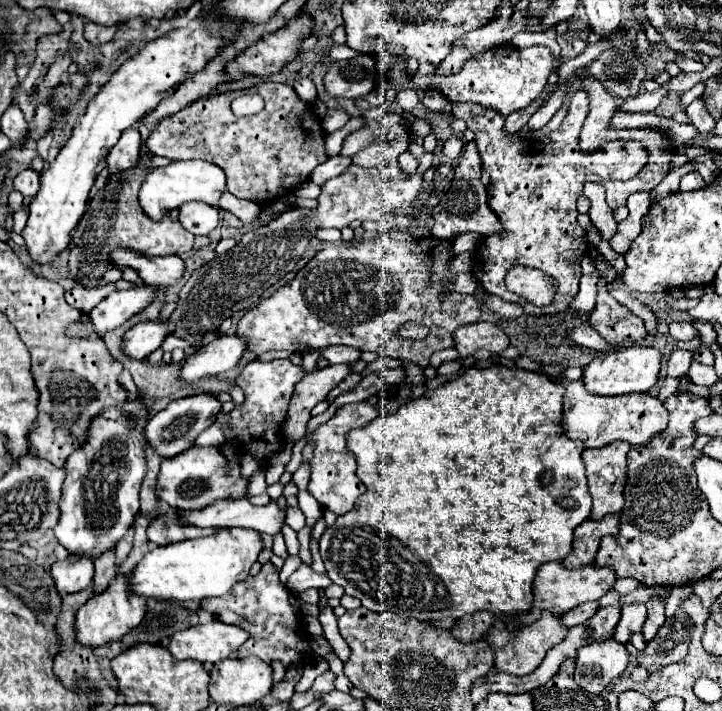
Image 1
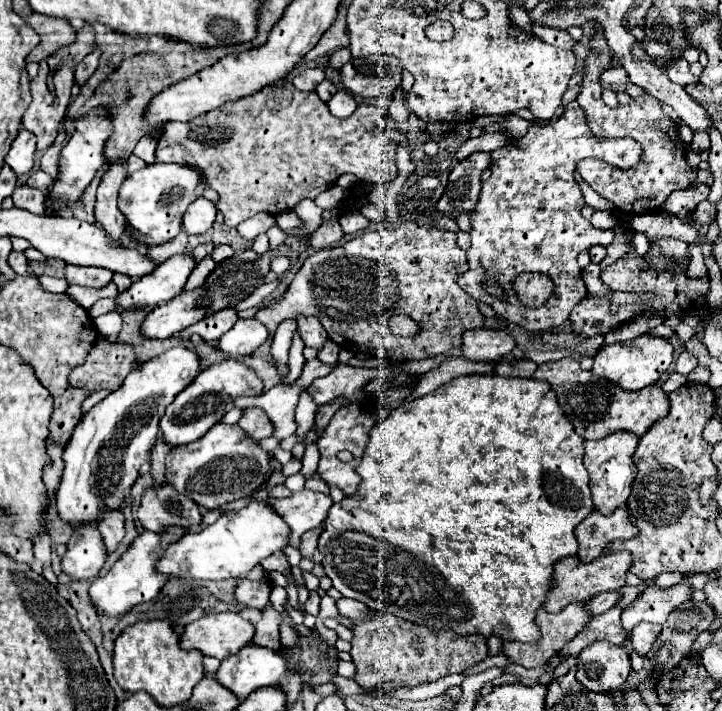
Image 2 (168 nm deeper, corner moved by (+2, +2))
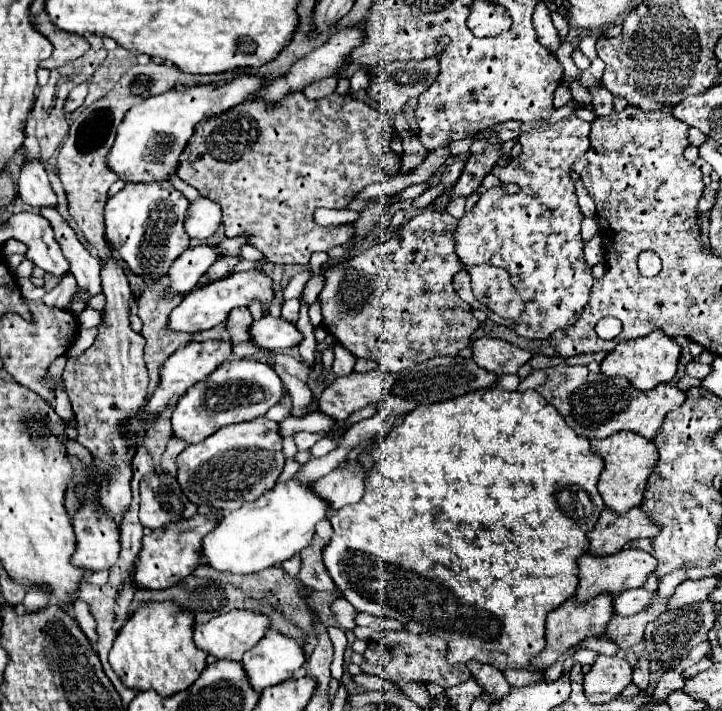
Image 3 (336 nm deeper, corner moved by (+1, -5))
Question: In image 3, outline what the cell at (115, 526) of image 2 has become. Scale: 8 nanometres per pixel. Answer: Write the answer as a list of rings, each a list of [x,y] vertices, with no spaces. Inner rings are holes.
[[[115,251],[111,253],[113,259],[107,261],[101,269],[105,309],[103,309],[103,319],[95,343],[81,357],[67,359],[63,371],[63,383],[73,413],[79,421],[77,441],[91,451],[97,467],[103,469],[105,473],[99,485],[99,499],[105,511],[119,521],[127,505],[131,503],[129,483],[133,477],[133,467],[131,467],[133,447],[127,447],[125,435],[127,435],[127,427],[131,427],[131,419],[135,419],[135,415],[147,401],[145,397],[149,387],[149,375],[143,359],[145,339],[139,333],[133,333],[133,329],[129,327],[131,289],[123,273],[121,261],[115,261]]]

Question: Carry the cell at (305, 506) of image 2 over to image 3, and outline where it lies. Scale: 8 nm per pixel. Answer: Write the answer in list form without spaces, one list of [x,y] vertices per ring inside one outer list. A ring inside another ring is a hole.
[[[351,459],[343,467],[333,469],[329,475],[321,477],[315,483],[315,491],[331,503],[331,511],[337,511],[345,505],[357,503],[365,491],[367,471],[359,467],[359,459]]]

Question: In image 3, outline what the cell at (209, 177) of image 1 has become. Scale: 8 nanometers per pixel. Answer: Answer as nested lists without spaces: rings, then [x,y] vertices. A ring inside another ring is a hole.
[[[167,181],[151,185],[125,185],[105,205],[105,241],[137,277],[157,279],[167,275],[171,263],[189,249],[191,237],[183,229],[187,207],[189,201]]]

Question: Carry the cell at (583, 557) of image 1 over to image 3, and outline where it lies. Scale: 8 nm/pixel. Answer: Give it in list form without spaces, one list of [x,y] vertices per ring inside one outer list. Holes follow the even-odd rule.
[[[605,507],[601,513],[595,529],[587,535],[589,537],[589,553],[593,555],[611,555],[623,549],[627,543],[639,537],[655,537],[659,535],[659,527],[643,515],[641,507],[633,507],[631,511],[619,515]]]

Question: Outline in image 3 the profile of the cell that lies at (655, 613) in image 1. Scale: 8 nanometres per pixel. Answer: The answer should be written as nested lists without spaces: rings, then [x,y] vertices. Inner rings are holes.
[[[641,659],[639,665],[635,667],[635,671],[633,671],[633,683],[635,683],[641,691],[647,691],[647,689],[649,689],[651,677],[649,677],[649,663],[647,663],[645,659]]]

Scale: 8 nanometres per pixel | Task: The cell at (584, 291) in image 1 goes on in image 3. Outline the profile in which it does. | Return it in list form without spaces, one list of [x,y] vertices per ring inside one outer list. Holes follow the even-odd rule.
[[[585,217],[583,223],[581,223],[581,235],[583,235],[583,239],[589,241],[597,231],[599,231],[597,219],[595,219],[595,217]]]

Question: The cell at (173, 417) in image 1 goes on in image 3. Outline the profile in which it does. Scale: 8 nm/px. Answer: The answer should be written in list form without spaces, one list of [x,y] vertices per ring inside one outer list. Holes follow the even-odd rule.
[[[229,359],[207,379],[189,387],[189,391],[177,401],[171,419],[173,437],[179,437],[187,443],[201,443],[225,425],[263,417],[273,405],[279,403],[283,395],[283,381],[267,363],[255,359]]]

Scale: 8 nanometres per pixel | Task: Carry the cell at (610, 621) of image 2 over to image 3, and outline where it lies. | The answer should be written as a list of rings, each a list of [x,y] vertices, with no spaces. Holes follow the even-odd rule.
[[[663,597],[659,601],[655,601],[651,605],[651,609],[641,611],[633,617],[623,617],[623,615],[615,615],[607,627],[607,635],[611,641],[619,643],[623,649],[627,647],[635,647],[641,639],[643,639],[643,629],[649,621],[653,621],[655,617],[659,617],[661,613],[667,611],[669,605],[669,597]]]

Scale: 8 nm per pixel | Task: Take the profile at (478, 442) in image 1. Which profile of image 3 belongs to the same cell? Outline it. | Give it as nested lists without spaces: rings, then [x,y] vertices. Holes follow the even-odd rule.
[[[499,387],[481,389],[457,399],[417,407],[403,419],[401,425],[389,431],[389,435],[379,443],[375,457],[377,467],[369,471],[363,499],[349,507],[341,507],[329,519],[333,525],[333,537],[323,551],[323,561],[337,589],[359,611],[367,611],[375,617],[397,619],[411,633],[433,633],[445,639],[447,661],[451,665],[479,661],[499,671],[529,667],[529,661],[545,647],[547,613],[557,609],[577,591],[579,585],[577,559],[583,553],[587,553],[589,549],[587,533],[595,527],[605,507],[597,491],[597,481],[603,471],[603,457],[597,451],[593,451],[589,439],[577,435],[555,411],[555,407],[551,407],[537,391],[519,393],[503,391]]]

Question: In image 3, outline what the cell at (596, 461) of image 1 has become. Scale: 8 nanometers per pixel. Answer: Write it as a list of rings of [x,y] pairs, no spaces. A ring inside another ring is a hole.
[[[619,431],[615,435],[609,435],[607,439],[591,441],[591,445],[605,459],[605,469],[597,483],[605,505],[611,507],[615,513],[625,513],[637,507],[643,499],[643,491],[647,477],[651,475],[651,467],[655,467],[655,463],[659,461],[659,451],[655,443],[633,431]]]

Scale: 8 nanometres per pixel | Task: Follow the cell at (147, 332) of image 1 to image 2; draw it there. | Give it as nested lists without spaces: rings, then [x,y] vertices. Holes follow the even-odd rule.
[[[196,288],[192,292],[178,294],[162,306],[156,306],[142,322],[142,336],[164,340],[170,338],[174,332],[184,330],[202,320],[206,312],[200,304],[200,296],[202,292]]]

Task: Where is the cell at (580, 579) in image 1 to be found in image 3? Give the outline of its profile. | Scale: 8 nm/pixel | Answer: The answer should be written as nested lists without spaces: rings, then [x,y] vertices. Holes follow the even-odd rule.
[[[623,547],[621,551],[607,555],[607,557],[597,557],[591,553],[585,553],[579,557],[579,589],[575,593],[577,601],[589,601],[595,595],[607,591],[611,595],[619,595],[627,589],[633,587],[643,587],[643,583],[647,581],[647,577],[655,571],[655,557],[639,551],[639,549],[631,549],[631,547]]]

